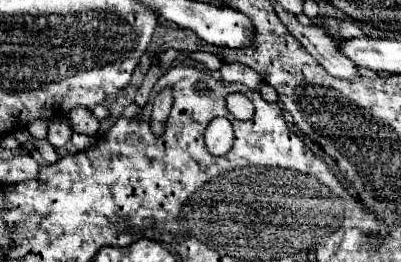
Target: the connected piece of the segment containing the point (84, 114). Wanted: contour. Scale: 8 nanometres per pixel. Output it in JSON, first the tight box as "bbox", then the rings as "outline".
{"bbox":[68,107,99,135],"outline":[[[75,107],[72,109],[68,115],[68,120],[75,133],[93,135],[95,129],[99,129],[97,117],[89,109],[85,109],[85,107]]]}

